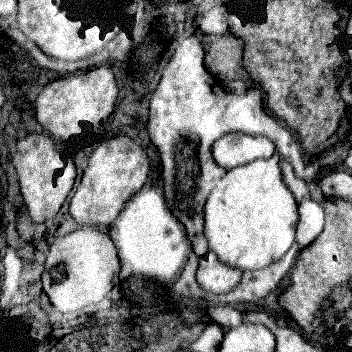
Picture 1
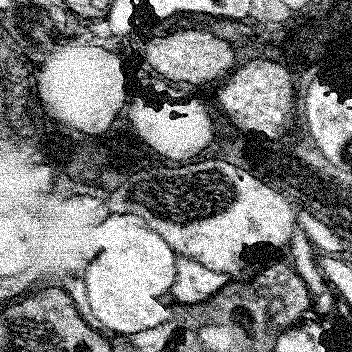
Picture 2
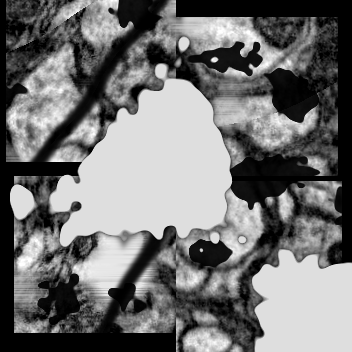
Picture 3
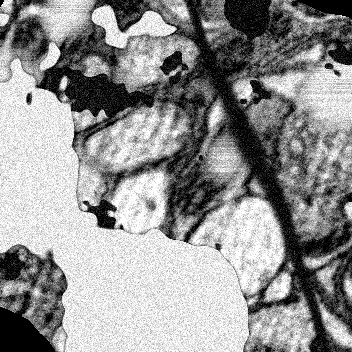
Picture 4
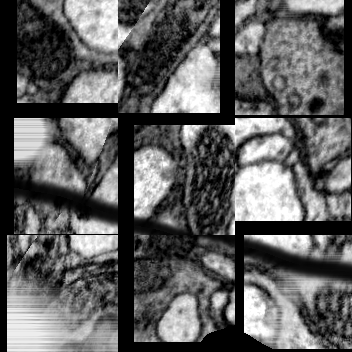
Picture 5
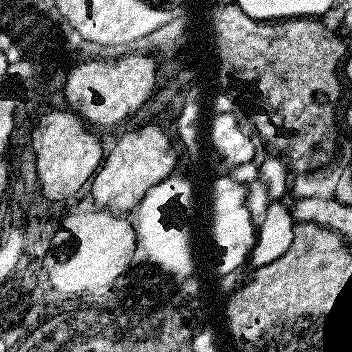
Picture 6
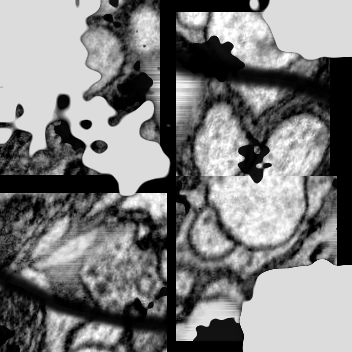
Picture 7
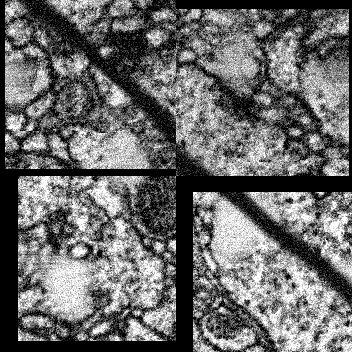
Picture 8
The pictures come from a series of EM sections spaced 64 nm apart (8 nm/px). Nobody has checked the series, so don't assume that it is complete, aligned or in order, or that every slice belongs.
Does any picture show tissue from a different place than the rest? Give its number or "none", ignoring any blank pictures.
8

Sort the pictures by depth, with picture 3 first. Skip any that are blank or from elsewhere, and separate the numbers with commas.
3, 6, 1, 4, 5, 7, 2

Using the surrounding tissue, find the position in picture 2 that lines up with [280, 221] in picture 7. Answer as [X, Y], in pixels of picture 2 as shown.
[112, 300]

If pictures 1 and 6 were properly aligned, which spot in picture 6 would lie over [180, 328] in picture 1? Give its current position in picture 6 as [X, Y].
[185, 323]

